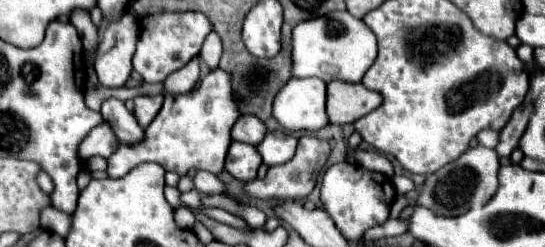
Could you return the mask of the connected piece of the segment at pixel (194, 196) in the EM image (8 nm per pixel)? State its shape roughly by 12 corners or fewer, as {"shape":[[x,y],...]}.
{"shape":[[198,190],[184,192],[180,200],[186,206],[202,208],[206,194]]}

